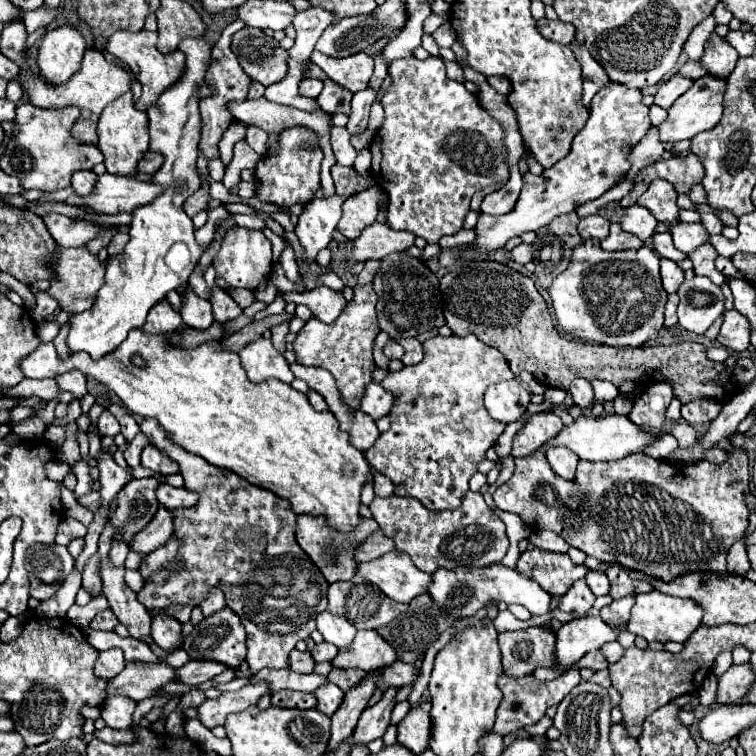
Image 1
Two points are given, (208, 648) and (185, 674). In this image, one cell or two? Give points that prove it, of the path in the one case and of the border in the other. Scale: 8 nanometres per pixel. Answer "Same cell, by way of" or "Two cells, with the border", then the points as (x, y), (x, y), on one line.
Two cells, with the border (191, 660), (211, 660), (212, 662), (224, 663), (226, 666), (231, 666), (232, 668)

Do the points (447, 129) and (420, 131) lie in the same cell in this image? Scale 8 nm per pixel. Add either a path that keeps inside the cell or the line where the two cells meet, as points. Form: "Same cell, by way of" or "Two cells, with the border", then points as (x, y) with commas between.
Same cell, by way of (431, 141)

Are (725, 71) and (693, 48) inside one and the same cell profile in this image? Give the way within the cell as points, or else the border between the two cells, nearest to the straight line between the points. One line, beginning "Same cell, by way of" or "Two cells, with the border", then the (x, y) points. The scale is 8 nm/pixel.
Two cells, with the border (700, 61), (701, 57), (703, 57), (705, 43), (707, 42), (707, 39), (710, 39), (710, 36), (714, 32)

